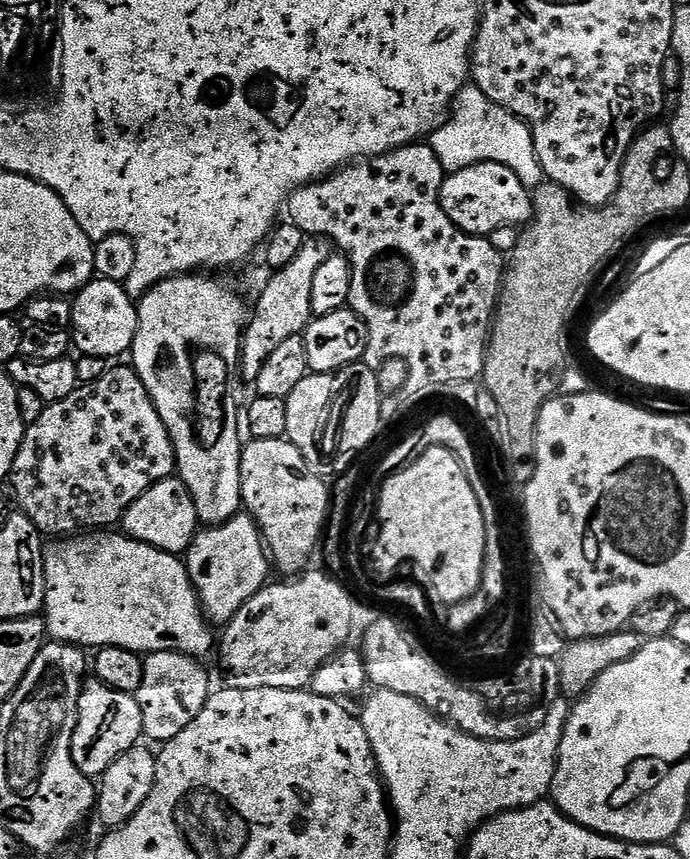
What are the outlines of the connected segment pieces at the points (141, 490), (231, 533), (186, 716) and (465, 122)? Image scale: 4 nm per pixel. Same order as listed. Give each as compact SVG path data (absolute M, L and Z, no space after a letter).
M125 366L125 368L109 367L108 372L102 374L102 378L98 378L98 382L81 384L74 390L74 394L70 394L70 398L62 398L58 402L47 405L43 410L45 412L33 424L31 421L24 429L20 449L14 458L10 485L12 484L13 493L11 492L11 495L14 497L15 507L28 516L30 522L34 522L34 526L45 537L64 538L69 534L79 533L81 530L111 529L123 521L124 511L134 502L138 502L138 498L142 498L142 494L146 494L146 490L150 490L150 486L169 479L176 472L176 455L170 434L150 398L146 386L138 378L136 369L131 366Z
M238 514L227 520L225 524L208 526L197 531L196 537L193 538L192 545L188 547L186 553L186 567L196 596L200 599L200 609L204 612L204 619L212 626L228 624L230 618L234 618L234 614L238 614L238 610L242 610L242 606L246 606L246 602L250 602L250 598L254 594L258 594L258 590L262 590L270 580L268 549L260 534L260 527L247 514Z
M154 652L143 657L142 686L135 692L142 710L142 726L147 739L167 742L178 738L206 706L210 695L208 672L199 659L180 652Z
M474 86L464 87L452 100L446 119L433 130L430 143L445 173L451 174L482 162L494 162L514 170L514 174L518 174L529 190L535 190L545 183L546 177L538 162L528 123L518 119L510 110L490 102L490 98L486 98L486 94Z

